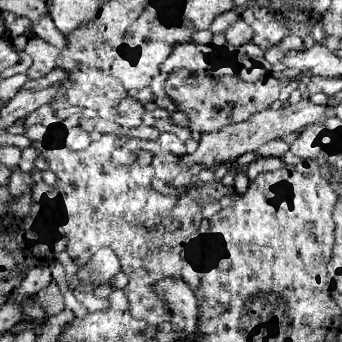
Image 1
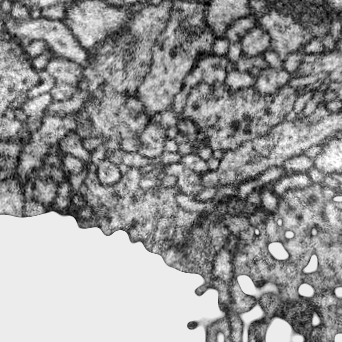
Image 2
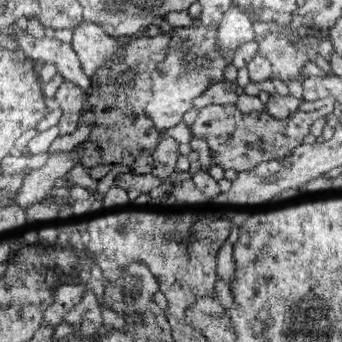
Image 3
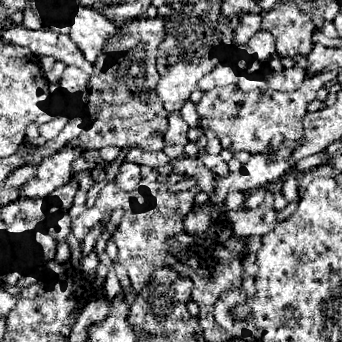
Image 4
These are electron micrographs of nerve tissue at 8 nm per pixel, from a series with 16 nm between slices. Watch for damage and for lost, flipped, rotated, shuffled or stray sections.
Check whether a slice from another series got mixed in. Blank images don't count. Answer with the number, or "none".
none

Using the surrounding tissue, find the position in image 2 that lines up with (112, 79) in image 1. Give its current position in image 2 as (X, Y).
(135, 104)

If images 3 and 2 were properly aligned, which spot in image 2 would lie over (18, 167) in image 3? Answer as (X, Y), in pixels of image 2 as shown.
(14, 130)

